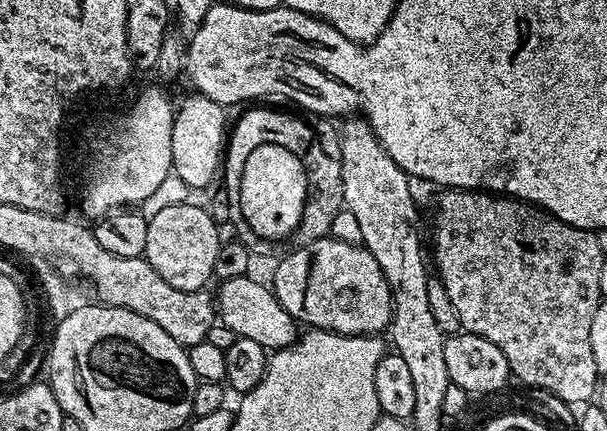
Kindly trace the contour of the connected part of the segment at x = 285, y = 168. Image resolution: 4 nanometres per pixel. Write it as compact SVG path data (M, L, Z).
M275 145L256 147L239 173L236 209L239 214L242 212L251 231L270 241L278 241L289 233L291 236L298 228L306 202L306 169L301 156Z

